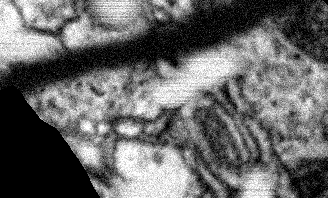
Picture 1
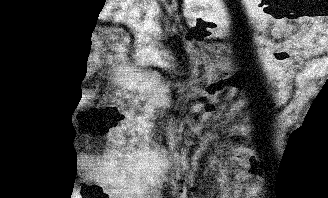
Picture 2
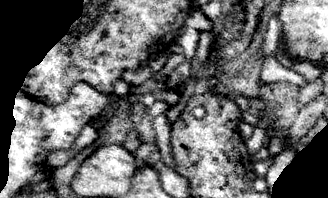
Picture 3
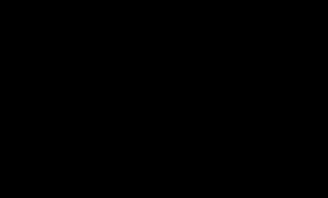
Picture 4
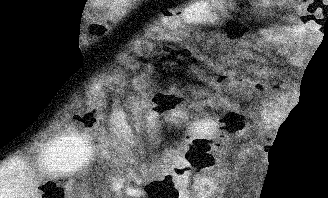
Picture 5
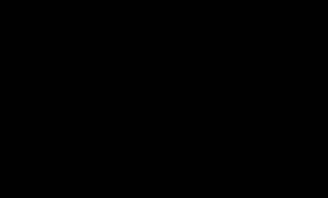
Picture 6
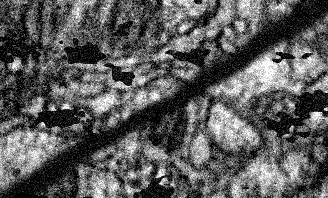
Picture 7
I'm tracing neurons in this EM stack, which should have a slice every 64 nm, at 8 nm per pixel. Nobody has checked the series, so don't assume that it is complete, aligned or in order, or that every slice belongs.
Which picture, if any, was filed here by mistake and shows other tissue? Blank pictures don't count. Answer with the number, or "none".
none

